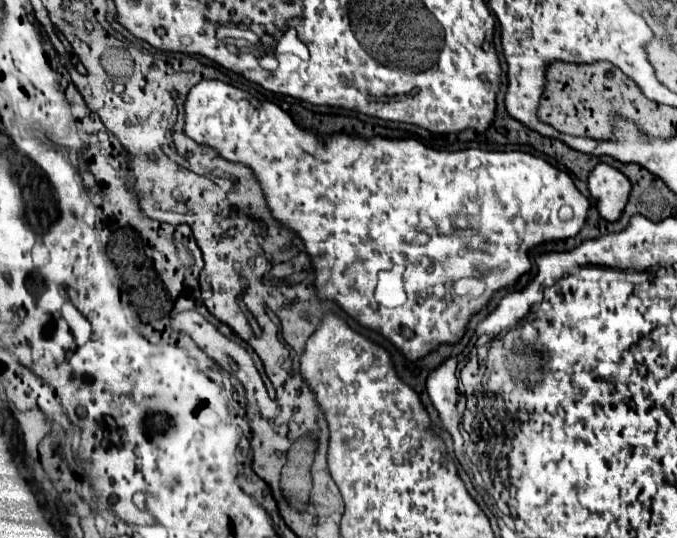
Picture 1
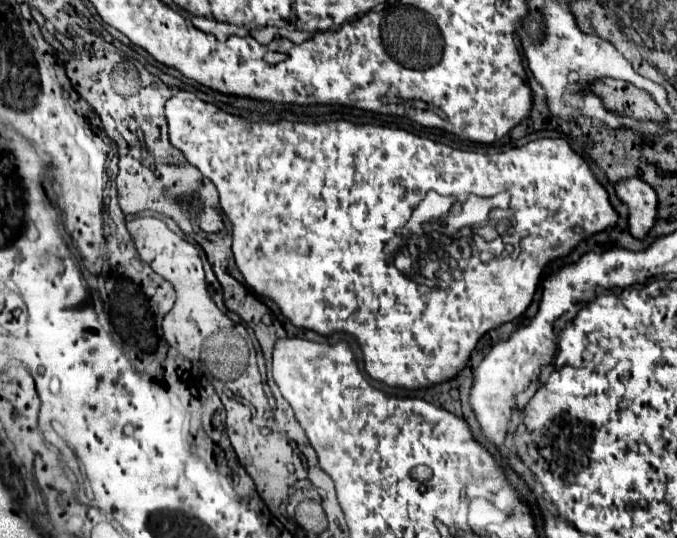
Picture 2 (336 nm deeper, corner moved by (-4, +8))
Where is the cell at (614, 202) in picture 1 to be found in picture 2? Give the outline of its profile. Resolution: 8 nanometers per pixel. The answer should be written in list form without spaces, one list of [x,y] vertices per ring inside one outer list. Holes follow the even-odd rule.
[[[629,178],[617,184],[617,196],[629,208],[629,230],[635,238],[643,240],[657,220],[657,194],[655,190],[639,180]]]

